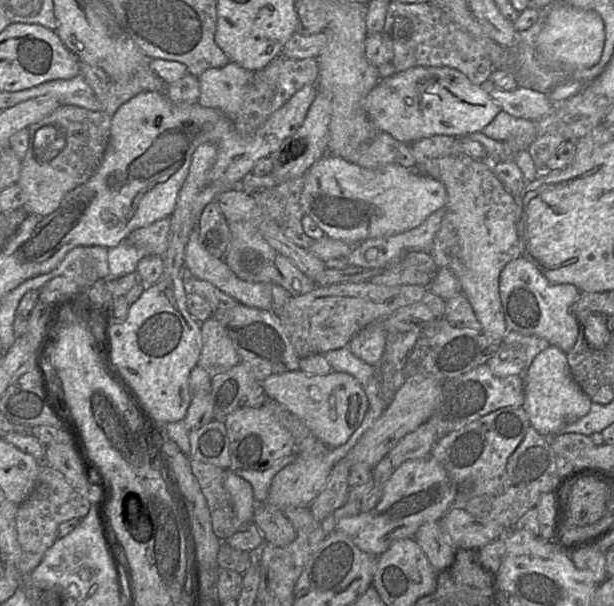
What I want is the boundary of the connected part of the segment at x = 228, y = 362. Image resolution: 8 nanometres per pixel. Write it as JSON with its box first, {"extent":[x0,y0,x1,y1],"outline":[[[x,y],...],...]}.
{"extent":[197,317,240,378],"outline":[[[212,317],[201,325],[201,343],[197,365],[206,370],[211,378],[230,370],[240,362],[226,330]]]}

